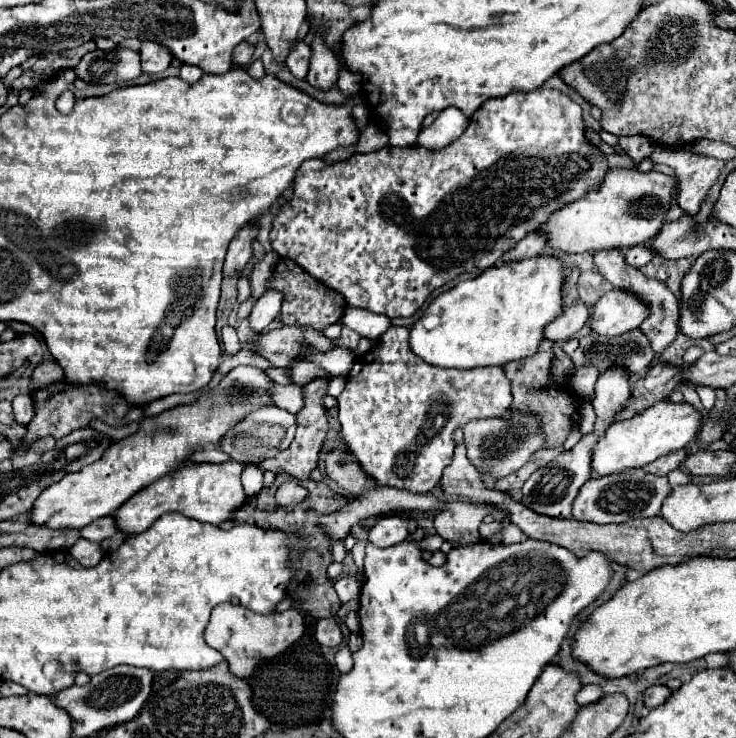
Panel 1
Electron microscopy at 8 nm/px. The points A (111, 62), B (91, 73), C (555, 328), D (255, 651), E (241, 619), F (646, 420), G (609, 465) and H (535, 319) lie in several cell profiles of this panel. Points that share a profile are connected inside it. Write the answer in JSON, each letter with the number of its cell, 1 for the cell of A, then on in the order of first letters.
{"A":1,"B":1,"C":2,"D":3,"E":3,"F":4,"G":4,"H":5}

